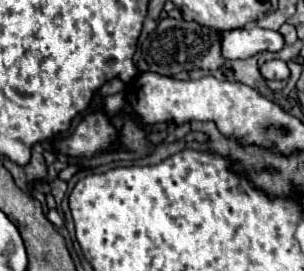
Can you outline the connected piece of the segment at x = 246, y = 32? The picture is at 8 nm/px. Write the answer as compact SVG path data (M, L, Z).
M250 25L250 29L220 31L220 45L224 59L248 59L262 51L280 51L284 47L284 39L278 31Z

